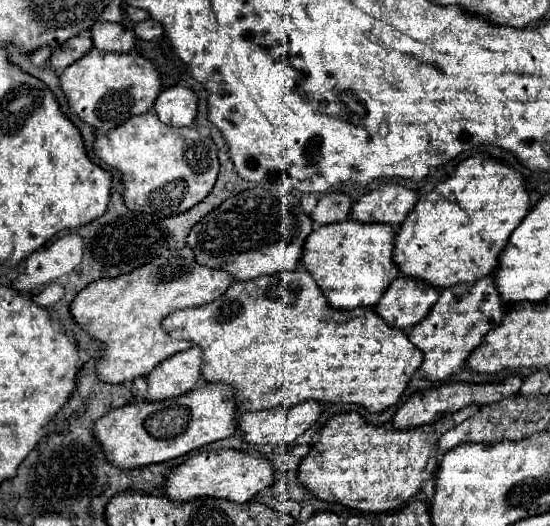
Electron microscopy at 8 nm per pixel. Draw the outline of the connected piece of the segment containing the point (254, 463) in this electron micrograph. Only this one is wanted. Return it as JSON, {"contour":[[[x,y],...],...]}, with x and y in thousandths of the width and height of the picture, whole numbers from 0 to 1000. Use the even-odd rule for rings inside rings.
{"contour":[[[382,856],[338,871],[298,916],[298,943],[309,951],[356,951],[356,947],[404,947],[429,958],[444,958],[462,947],[473,932],[498,916],[502,894],[480,867],[455,867],[433,856]]]}

